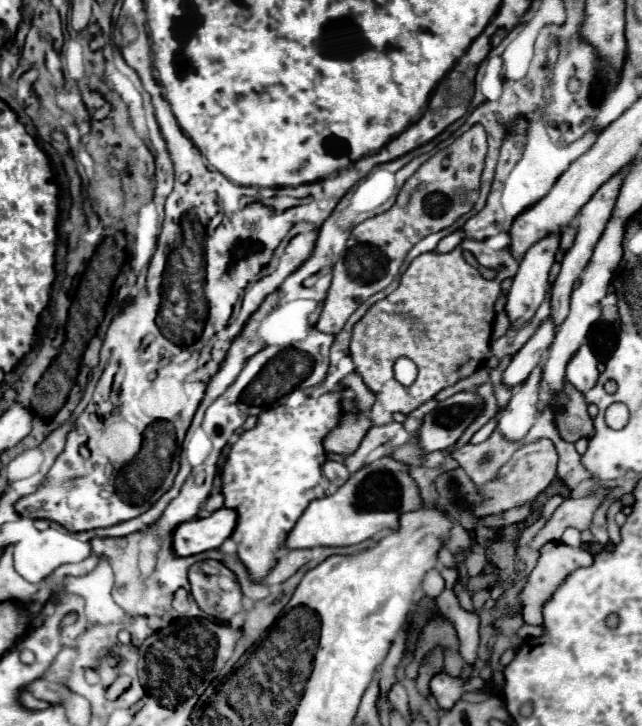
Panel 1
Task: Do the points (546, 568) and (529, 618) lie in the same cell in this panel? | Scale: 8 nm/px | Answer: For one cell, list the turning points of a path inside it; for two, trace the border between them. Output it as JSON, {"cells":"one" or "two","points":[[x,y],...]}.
{"cells":"one","points":[[546,586]]}

